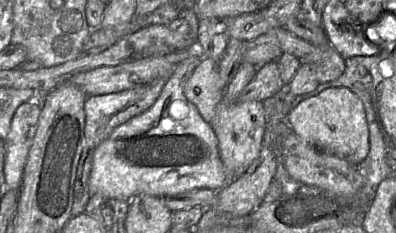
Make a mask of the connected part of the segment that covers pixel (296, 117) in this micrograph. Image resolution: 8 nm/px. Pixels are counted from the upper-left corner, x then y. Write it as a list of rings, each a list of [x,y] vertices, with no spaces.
[[[331,87],[301,101],[291,109],[287,123],[308,144],[346,160],[351,165],[362,162],[369,152],[369,128],[361,99],[346,87]]]

